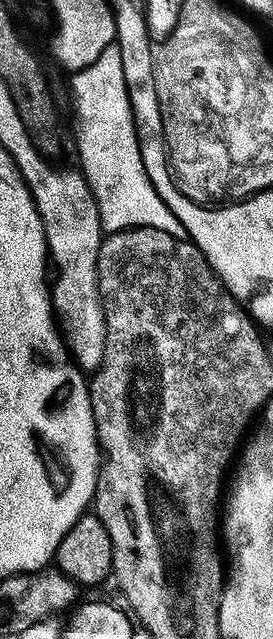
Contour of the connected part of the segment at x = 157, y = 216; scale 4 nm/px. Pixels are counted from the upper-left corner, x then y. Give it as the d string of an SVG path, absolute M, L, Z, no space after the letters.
M118 43L105 46L105 50L101 50L101 54L97 54L93 62L89 62L89 66L74 73L70 79L71 92L75 95L75 116L79 119L78 167L87 179L93 198L97 202L99 220L103 223L104 233L120 232L123 228L156 228L182 240L188 239L185 226L181 226L181 222L175 217L174 207L171 207L163 196L159 197L160 189L153 182L149 182L149 174L145 174Z

